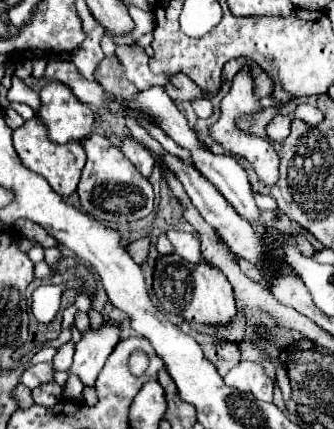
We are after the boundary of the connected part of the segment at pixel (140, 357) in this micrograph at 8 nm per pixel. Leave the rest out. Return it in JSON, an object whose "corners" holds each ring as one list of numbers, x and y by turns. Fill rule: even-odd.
{"corners":[[137,350,130,356,130,359,132,360,129,359,129,367,139,368,140,372,136,372,136,373,140,373,140,375,143,375,148,367,148,359,143,351,142,353,138,353,138,351,142,351,142,350],[134,355,136,355,136,357,134,357]]}

